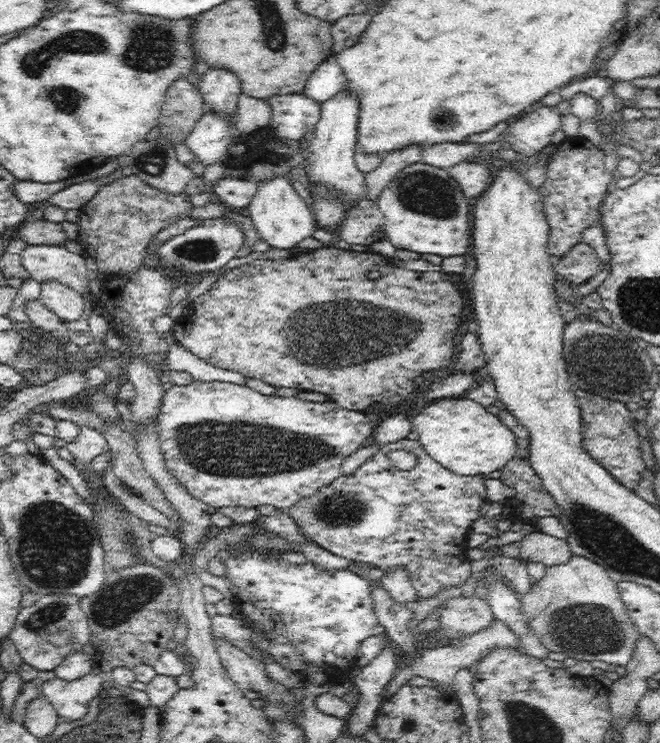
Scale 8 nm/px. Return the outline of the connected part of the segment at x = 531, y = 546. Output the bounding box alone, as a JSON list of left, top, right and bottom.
[521,531,573,567]

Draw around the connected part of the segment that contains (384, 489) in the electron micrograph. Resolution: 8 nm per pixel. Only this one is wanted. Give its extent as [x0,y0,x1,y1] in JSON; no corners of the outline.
[288,438,488,601]

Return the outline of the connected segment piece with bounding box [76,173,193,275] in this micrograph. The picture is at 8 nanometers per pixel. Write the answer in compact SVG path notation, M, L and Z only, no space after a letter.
M132 173L130 176L120 177L111 183L101 186L90 202L87 202L79 209L79 235L77 242L81 244L83 253L94 258L98 270L110 274L128 274L143 267L144 259L153 252L154 243L152 239L157 232L185 218L190 212L193 204L190 202L190 195L186 192L180 194L168 194L152 188L138 176Z

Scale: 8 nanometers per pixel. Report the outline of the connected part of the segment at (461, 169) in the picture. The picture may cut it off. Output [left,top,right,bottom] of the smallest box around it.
[447,161,493,198]

